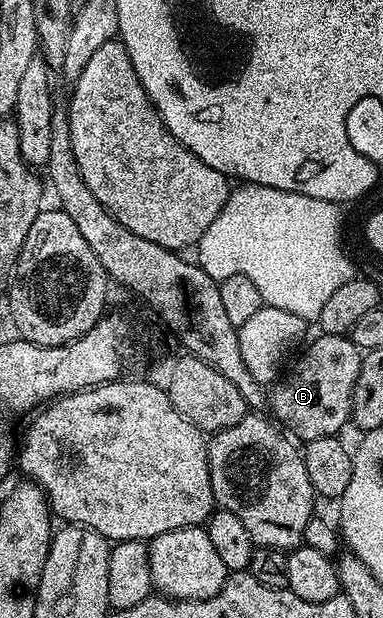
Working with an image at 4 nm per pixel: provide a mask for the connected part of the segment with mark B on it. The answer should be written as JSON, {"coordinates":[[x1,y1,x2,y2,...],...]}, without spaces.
{"coordinates":[[319,333,316,336,311,344,308,342,302,348,303,356,295,364,290,364,291,372,289,367,269,391,270,414,299,441,338,436,339,430,348,426,353,389,357,385,357,373,363,360,359,347,353,345,347,335]]}

